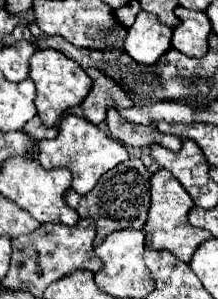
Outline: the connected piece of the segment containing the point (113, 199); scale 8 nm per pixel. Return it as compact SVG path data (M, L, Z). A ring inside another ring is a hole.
M128 159L118 167L110 169L96 187L86 193L78 195L74 189L66 191L66 201L76 209L80 217L90 217L96 221L96 239L94 245L100 245L106 235L120 231L120 229L144 229L148 209L150 209L150 173L142 165L140 159Z

